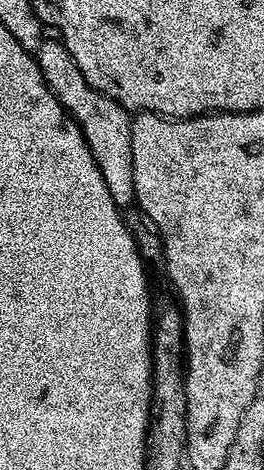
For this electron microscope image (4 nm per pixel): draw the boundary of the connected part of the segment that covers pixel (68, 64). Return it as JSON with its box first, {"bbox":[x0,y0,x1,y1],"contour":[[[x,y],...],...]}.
{"bbox":[34,38,135,209],"contour":[[[45,38],[44,44],[34,54],[48,90],[59,99],[65,112],[79,124],[80,131],[90,145],[95,163],[102,173],[103,180],[106,181],[116,206],[121,209],[131,206],[135,202],[135,195],[133,193],[133,153],[130,146],[132,119],[129,112],[118,105],[113,98],[106,97],[101,91],[94,89],[90,81],[82,77],[82,69],[78,69],[74,57],[70,57],[70,53],[59,38]]]}

